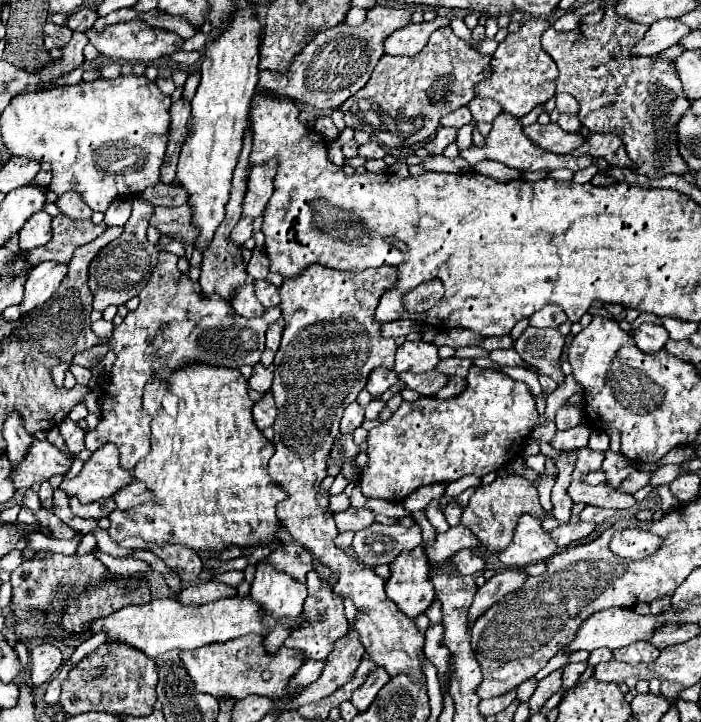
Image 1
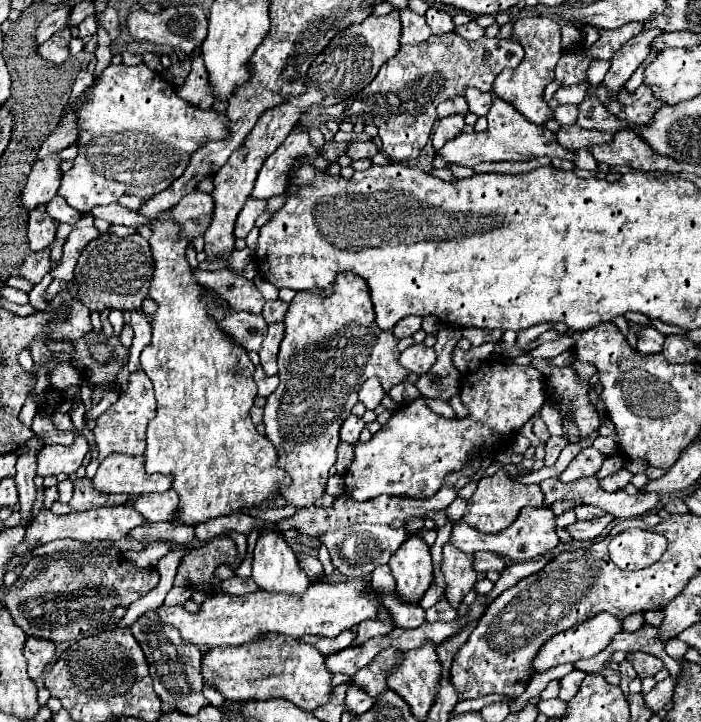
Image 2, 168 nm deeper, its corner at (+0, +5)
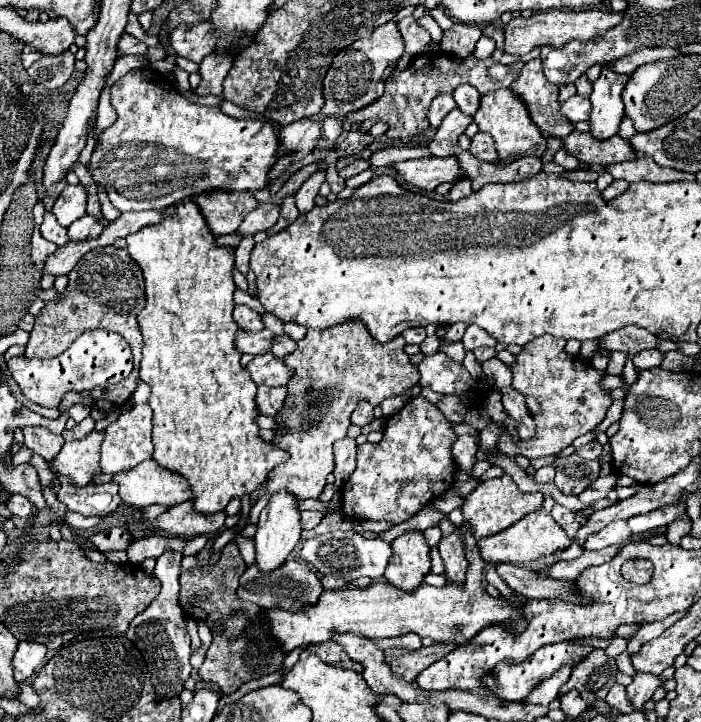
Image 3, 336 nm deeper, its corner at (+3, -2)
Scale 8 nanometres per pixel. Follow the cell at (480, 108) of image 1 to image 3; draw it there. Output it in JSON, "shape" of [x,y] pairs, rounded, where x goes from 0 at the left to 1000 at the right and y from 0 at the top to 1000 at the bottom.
{"shape":[[[660,116],[660,119],[652,119],[652,125],[646,127],[646,136],[652,141],[652,147],[658,147],[658,152],[669,161],[675,161],[683,150],[683,141],[686,141],[686,130],[669,119],[669,116]]]}

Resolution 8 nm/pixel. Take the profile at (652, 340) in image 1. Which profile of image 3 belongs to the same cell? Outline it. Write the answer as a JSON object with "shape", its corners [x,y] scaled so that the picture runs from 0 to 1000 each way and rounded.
{"shape":[[[917,485],[914,490],[903,493],[903,504],[909,512],[929,512],[937,510],[946,499],[946,490],[940,485]]]}

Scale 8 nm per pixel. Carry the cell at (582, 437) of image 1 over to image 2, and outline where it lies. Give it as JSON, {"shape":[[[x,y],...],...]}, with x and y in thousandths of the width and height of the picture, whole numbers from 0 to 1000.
{"shape":[[[802,602],[802,605],[785,605],[785,608],[779,611],[779,633],[776,633],[776,641],[779,641],[782,647],[790,644],[793,636],[796,636],[796,630],[799,630],[799,625],[802,625],[810,614],[813,614],[813,611],[810,611],[807,602]]]}

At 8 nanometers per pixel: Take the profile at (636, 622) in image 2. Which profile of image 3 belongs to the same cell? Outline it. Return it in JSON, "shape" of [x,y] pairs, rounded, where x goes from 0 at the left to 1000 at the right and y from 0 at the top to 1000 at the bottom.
{"shape":[[[877,880],[872,886],[872,892],[864,898],[863,903],[867,909],[876,911],[893,902],[894,891],[894,885]]]}

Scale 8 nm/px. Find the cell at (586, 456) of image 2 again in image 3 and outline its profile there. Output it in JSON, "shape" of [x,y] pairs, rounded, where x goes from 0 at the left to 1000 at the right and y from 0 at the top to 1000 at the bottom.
{"shape":[[[823,629],[809,634],[797,632],[792,640],[792,670],[803,684],[823,687],[835,676],[840,676],[854,659],[854,640],[852,637],[832,637]]]}

